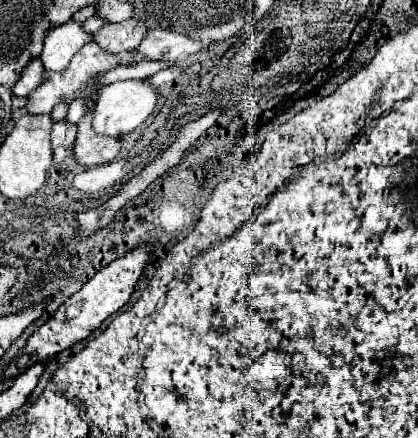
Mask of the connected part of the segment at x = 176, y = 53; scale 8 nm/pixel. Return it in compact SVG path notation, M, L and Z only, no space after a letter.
M164 29L146 31L146 39L142 39L142 45L138 45L138 51L142 51L142 55L146 55L148 61L166 61L166 63L184 60L201 48L200 41Z

